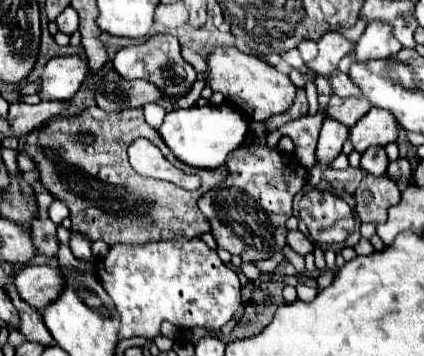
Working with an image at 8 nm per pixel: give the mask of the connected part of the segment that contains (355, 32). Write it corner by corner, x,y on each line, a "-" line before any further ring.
359,19
357,21
357,24
355,24
353,27
349,29
338,29
337,32
347,37
347,39
357,42
360,39
366,27
367,23

